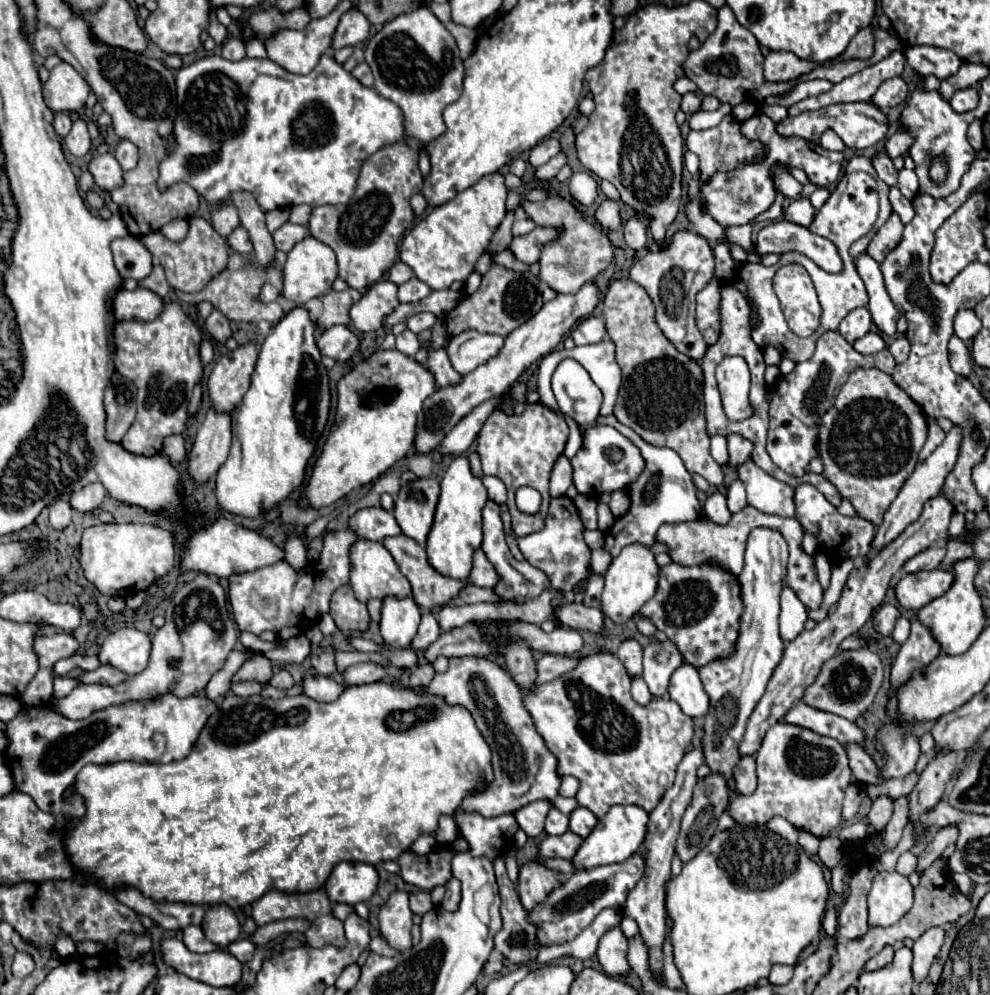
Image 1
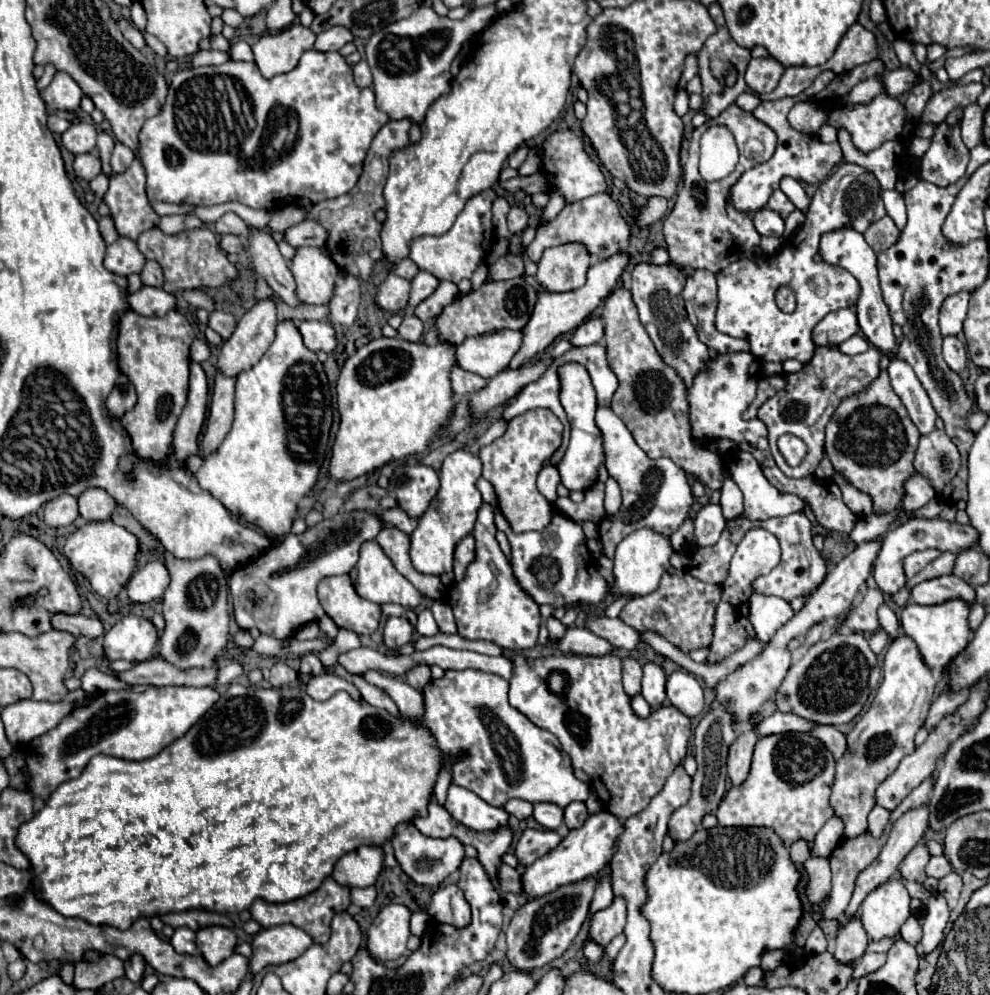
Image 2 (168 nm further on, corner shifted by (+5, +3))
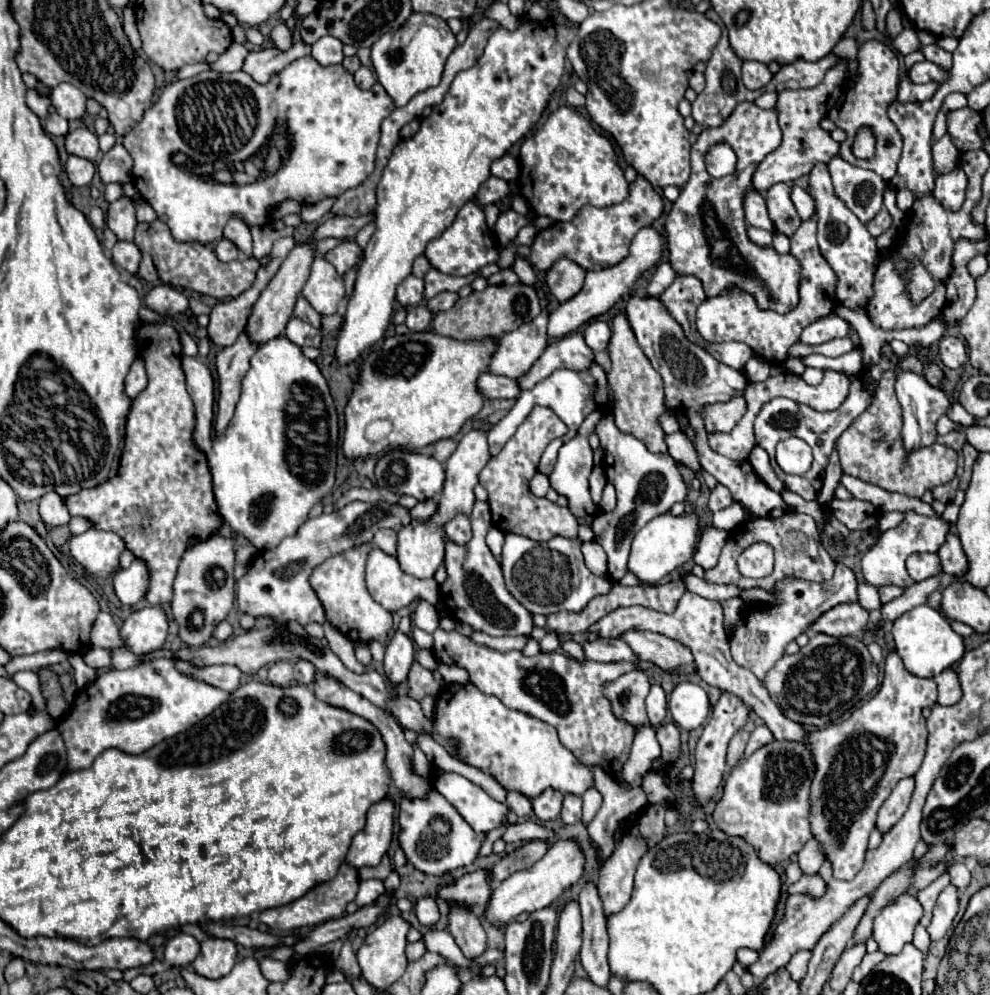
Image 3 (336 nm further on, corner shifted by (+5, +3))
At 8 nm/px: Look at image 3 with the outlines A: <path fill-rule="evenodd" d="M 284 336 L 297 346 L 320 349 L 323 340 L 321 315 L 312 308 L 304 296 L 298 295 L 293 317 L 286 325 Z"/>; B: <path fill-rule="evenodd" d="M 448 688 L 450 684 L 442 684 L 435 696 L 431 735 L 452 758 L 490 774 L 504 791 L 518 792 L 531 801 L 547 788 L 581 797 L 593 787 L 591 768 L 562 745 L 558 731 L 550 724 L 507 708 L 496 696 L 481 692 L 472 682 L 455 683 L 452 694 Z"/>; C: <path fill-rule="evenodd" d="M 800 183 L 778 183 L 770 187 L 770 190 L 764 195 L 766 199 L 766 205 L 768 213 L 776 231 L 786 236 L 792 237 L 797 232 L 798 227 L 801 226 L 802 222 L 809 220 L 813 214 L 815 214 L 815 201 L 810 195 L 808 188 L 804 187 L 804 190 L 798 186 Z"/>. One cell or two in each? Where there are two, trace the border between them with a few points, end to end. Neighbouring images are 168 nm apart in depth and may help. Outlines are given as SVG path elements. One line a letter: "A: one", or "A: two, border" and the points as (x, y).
A: two, border (293, 317), (300, 317), (320, 329)
B: one
C: two, border (792, 184), (789, 196), (794, 209), (803, 220)

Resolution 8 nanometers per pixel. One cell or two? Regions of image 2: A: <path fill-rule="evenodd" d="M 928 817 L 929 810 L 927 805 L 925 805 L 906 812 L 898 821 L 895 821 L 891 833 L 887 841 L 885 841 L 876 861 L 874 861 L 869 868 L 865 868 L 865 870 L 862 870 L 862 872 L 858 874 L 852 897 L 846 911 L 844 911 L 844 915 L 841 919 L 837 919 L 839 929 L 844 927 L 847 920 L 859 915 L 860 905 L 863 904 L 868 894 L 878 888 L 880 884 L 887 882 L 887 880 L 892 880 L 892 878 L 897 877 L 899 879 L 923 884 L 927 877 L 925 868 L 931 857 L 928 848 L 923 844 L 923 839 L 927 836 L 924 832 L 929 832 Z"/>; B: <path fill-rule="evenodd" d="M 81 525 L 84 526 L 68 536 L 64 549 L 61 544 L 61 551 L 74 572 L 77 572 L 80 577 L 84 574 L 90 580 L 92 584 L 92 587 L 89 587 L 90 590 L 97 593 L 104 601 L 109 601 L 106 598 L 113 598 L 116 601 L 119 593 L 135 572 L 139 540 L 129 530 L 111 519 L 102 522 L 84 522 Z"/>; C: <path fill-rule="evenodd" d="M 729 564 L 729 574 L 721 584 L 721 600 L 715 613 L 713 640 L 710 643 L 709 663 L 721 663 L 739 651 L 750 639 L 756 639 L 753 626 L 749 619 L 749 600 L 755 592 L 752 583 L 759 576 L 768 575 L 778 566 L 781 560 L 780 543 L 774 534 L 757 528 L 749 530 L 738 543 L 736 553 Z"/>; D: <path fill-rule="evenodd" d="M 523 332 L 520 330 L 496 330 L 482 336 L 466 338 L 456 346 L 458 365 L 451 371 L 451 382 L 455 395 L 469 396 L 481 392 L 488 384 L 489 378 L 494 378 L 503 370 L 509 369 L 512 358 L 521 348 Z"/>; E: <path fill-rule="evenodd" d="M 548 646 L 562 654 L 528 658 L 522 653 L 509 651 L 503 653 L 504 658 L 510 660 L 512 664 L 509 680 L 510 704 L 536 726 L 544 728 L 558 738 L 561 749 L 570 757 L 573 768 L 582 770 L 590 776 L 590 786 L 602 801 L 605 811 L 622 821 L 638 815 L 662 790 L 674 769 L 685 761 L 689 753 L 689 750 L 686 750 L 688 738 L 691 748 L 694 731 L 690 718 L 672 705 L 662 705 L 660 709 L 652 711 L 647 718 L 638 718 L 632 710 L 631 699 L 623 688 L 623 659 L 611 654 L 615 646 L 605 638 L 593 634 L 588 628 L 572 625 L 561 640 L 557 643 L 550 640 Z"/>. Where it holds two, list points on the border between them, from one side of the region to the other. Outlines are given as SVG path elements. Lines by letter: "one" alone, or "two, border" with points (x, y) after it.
A: two, border (922, 841), (901, 860), (897, 868), (897, 876)
B: one
C: one
D: two, border (457, 365), (482, 375), (487, 379)
E: two, border (562, 653), (598, 656), (610, 654)

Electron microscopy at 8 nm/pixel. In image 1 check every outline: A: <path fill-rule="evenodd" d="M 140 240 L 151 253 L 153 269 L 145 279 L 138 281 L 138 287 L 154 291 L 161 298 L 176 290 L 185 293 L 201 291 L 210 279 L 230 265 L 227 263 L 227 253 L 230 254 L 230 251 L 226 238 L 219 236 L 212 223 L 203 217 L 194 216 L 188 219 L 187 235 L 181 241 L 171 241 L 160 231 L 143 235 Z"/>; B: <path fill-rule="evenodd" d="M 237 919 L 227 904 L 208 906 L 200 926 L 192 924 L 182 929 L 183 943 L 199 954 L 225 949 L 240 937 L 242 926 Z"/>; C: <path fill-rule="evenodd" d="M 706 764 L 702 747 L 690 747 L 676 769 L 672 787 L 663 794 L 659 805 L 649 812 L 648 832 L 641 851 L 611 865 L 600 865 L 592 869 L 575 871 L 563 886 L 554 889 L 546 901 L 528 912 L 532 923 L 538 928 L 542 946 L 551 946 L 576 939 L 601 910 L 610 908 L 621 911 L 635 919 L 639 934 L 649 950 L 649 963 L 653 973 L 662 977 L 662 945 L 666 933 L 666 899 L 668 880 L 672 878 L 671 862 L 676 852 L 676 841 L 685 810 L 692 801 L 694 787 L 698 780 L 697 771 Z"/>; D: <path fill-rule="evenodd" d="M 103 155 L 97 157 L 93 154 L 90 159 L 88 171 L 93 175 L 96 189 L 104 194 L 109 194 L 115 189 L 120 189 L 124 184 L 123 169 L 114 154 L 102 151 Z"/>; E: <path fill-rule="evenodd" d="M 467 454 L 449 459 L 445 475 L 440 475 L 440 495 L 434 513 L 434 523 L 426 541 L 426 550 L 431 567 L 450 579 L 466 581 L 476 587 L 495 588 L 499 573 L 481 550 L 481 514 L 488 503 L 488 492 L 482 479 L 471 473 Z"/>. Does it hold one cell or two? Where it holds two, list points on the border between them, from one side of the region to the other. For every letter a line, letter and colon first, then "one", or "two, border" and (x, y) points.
A: two, border (153, 265), (158, 264), (163, 269), (166, 280), (172, 290)
B: two, border (201, 926), (204, 936), (220, 948)
C: two, border (641, 851), (645, 859), (643, 874), (628, 892), (621, 911)
D: one
E: two, border (480, 548), (473, 554), (468, 579)

